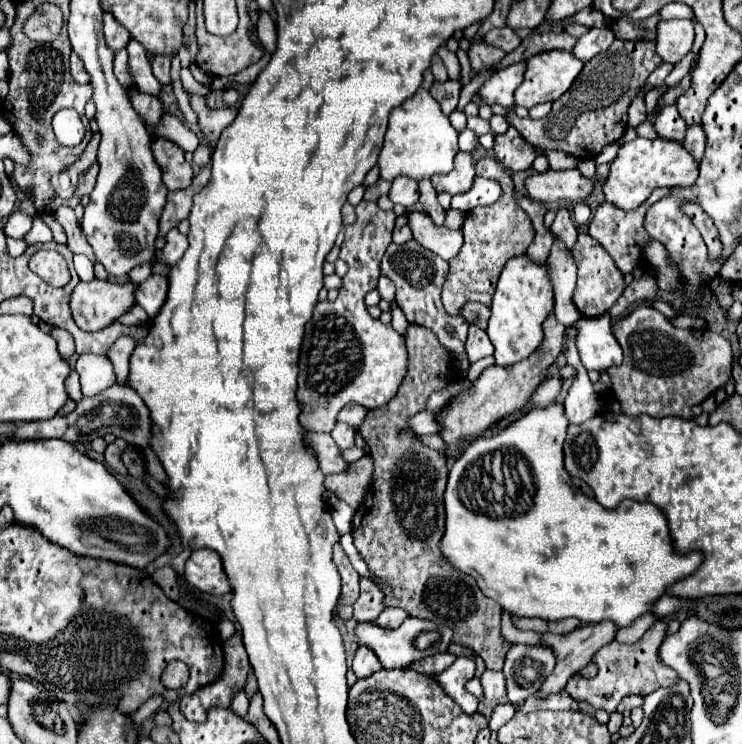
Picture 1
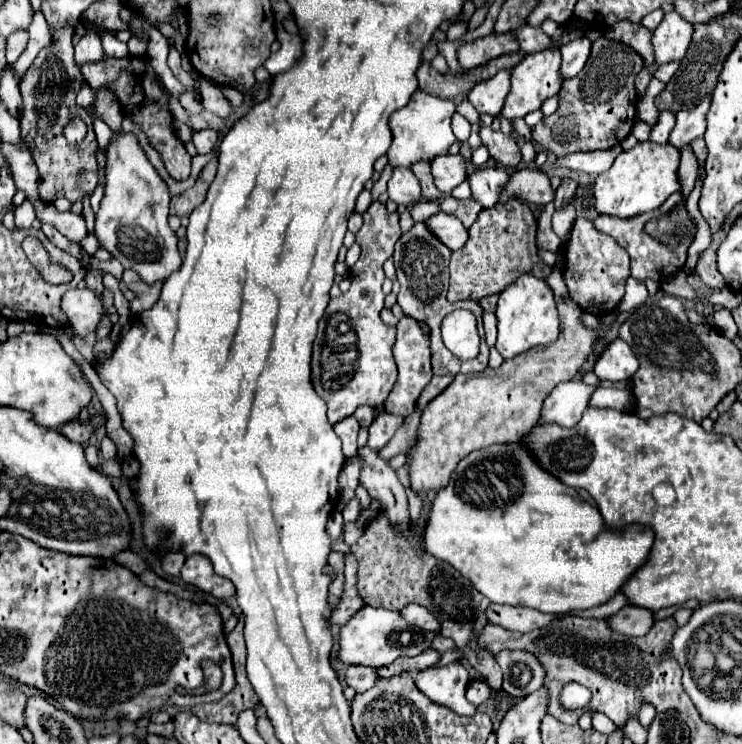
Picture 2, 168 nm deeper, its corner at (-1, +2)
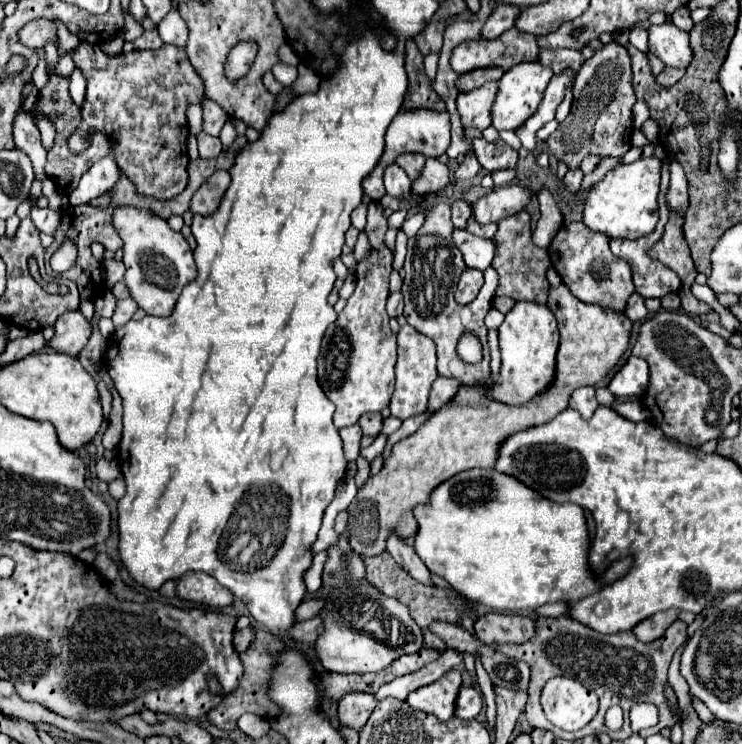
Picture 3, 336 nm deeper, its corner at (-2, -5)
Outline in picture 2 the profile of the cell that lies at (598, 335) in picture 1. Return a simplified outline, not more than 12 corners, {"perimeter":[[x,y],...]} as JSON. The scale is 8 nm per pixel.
{"perimeter":[[616,339],[596,361],[604,379],[630,379],[640,361]]}

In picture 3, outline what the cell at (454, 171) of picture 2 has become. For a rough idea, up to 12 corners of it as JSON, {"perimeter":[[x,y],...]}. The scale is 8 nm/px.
{"perimeter":[[427,158],[415,194],[445,192],[451,174],[447,164]]}

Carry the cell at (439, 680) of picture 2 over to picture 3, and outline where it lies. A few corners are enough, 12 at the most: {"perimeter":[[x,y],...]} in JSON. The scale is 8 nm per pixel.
{"perimeter":[[461,672],[411,692],[415,710],[453,718]]}

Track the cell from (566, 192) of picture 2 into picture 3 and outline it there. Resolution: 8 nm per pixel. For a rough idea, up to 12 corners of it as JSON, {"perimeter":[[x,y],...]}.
{"perimeter":[[569,170],[563,178],[565,190],[573,194],[581,184],[583,172]]}

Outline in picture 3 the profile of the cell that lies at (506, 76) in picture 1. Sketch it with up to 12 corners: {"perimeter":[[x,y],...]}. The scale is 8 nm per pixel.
{"perimeter":[[497,82],[457,96],[463,128],[491,126]]}

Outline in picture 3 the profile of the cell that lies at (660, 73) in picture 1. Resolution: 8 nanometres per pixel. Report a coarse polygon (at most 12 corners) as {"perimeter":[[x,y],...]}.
{"perimeter":[[669,68],[657,76],[657,84],[673,86],[685,68]]}

